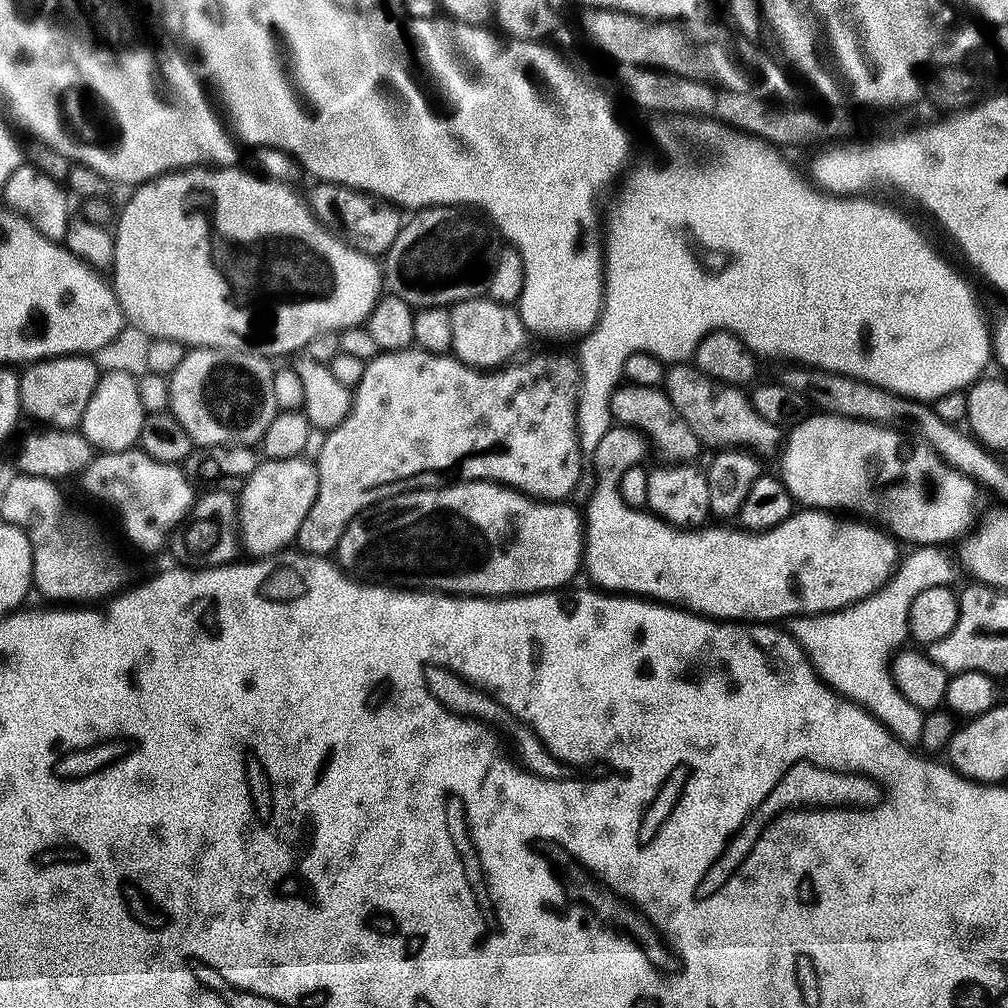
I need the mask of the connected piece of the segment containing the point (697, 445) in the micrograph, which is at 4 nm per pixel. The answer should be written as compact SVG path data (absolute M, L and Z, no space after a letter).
M621 383L612 393L608 410L611 419L617 425L625 428L634 428L637 432L644 433L650 438L650 448L657 452L661 461L670 464L686 464L695 461L696 455L702 451L700 439L686 426L684 419L674 410L670 398L665 394L663 387L651 388L650 386L638 386L637 384Z

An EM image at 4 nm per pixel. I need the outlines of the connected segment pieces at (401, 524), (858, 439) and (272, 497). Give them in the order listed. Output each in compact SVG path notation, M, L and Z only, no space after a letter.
M462 480L451 484L441 484L434 488L418 488L380 500L359 512L338 538L334 553L335 563L339 564L349 576L370 584L382 584L394 588L410 588L443 592L453 596L475 596L477 598L503 598L506 596L531 596L533 592L554 592L563 589L579 573L584 559L584 538L582 535L582 516L571 508L568 502L545 502L539 498L524 495L506 484L494 484L491 480Z
M810 414L805 420L798 422L798 426L787 429L786 439L778 452L779 456L779 478L797 505L803 506L808 510L835 510L840 514L851 514L853 517L863 518L865 521L871 522L891 534L897 541L903 542L905 540L908 546L944 546L947 545L947 540L959 541L978 520L976 507L979 506L980 495L982 495L980 485L974 483L970 478L966 478L966 474L951 468L933 448L928 448L915 439L909 438L903 432L896 432L893 428L884 428L881 424L871 424L865 420L851 420L841 416Z
M295 456L257 463L254 474L238 492L236 523L243 551L252 558L268 558L287 549L295 541L298 526L310 512L317 492L318 476L311 459Z

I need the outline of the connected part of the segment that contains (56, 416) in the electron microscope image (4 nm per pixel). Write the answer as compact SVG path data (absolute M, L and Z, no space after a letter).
M73 354L29 363L19 373L23 415L33 416L36 422L50 428L79 429L82 414L86 414L86 402L90 402L90 394L94 394L102 375L101 369L96 369L88 360L91 359Z

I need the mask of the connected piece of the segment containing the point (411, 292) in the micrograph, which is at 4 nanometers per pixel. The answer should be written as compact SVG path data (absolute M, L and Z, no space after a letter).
M460 206L425 208L403 221L398 238L382 257L382 284L391 295L402 298L414 310L422 308L448 308L463 300L475 300L485 291L490 267L488 232L490 228L483 219Z

